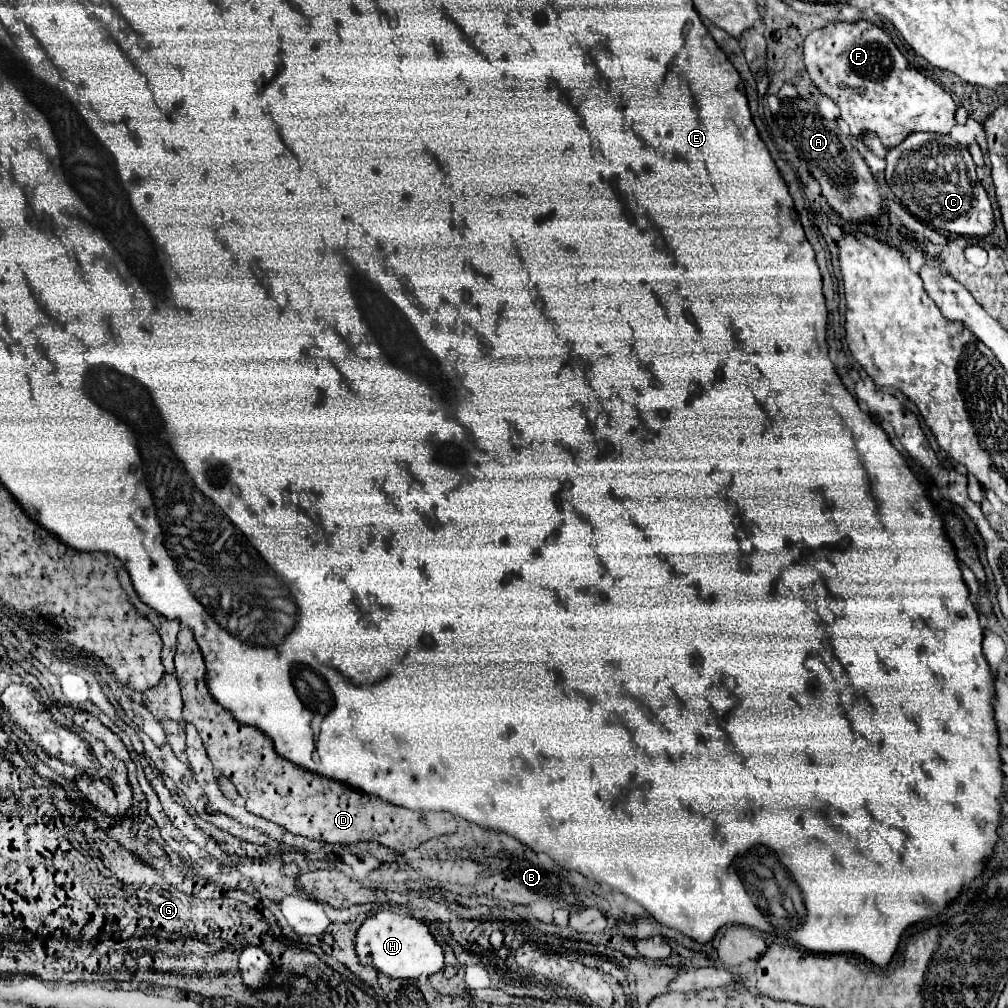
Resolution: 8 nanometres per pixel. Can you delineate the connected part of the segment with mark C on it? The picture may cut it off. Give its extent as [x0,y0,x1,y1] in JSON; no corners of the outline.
[886,132,994,236]

